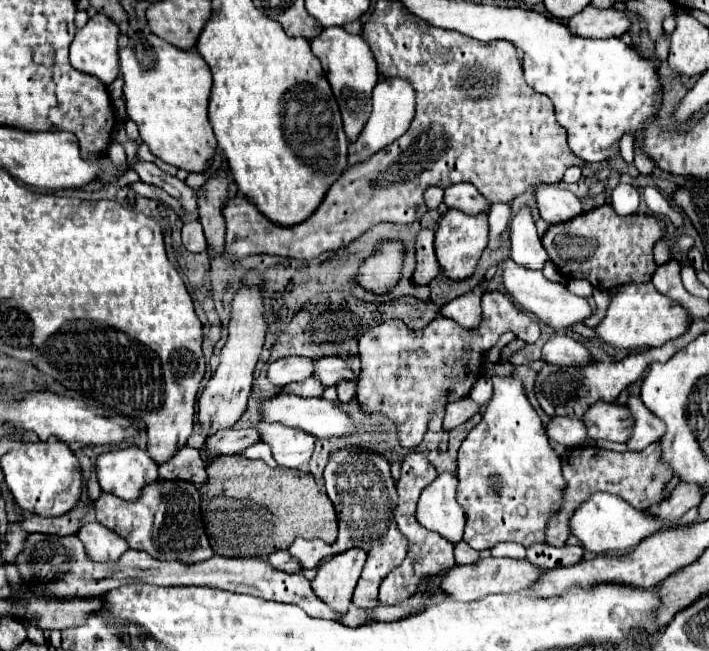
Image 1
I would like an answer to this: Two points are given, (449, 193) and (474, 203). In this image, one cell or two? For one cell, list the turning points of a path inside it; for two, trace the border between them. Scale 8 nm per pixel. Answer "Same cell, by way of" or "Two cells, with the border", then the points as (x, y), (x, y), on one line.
Same cell, by way of (464, 193), (469, 204)

